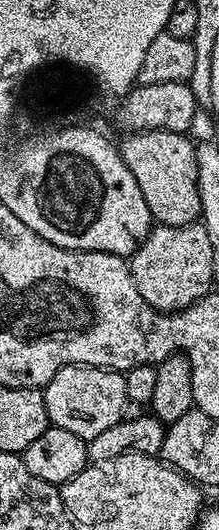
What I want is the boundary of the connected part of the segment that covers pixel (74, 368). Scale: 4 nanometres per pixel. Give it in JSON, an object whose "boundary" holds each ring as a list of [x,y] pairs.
{"boundary":[[[69,363],[58,369],[42,390],[49,424],[67,429],[74,437],[85,441],[98,437],[98,433],[110,429],[110,425],[118,425],[128,401],[121,372],[109,371],[106,367],[84,367],[81,363]]]}

